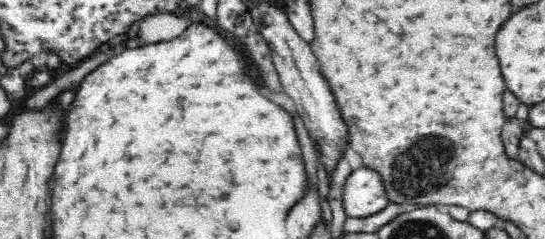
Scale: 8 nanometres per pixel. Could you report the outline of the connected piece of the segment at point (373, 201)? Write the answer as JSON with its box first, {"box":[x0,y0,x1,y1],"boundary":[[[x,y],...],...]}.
{"box":[344,166,392,217],"boundary":[[[368,166],[352,172],[344,187],[344,208],[350,217],[379,214],[392,202],[388,198],[380,171]]]}

